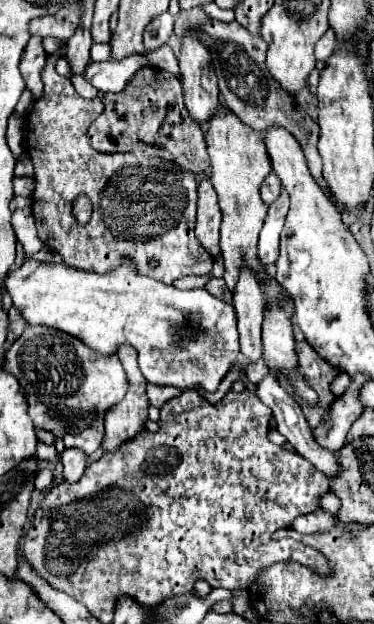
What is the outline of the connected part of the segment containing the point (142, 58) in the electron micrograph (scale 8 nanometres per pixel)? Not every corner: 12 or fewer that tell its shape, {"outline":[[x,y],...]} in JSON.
{"outline":[[146,55],[86,65],[86,79],[102,93],[118,93]]}

